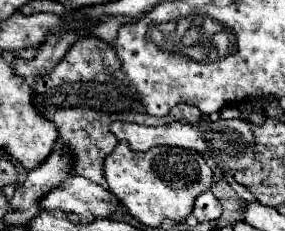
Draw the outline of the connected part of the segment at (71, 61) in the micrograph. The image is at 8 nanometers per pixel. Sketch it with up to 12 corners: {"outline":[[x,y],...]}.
{"outline":[[79,38],[41,78],[37,110],[75,154],[73,172],[105,186],[115,120],[197,124],[177,104],[155,118],[109,42]]}

